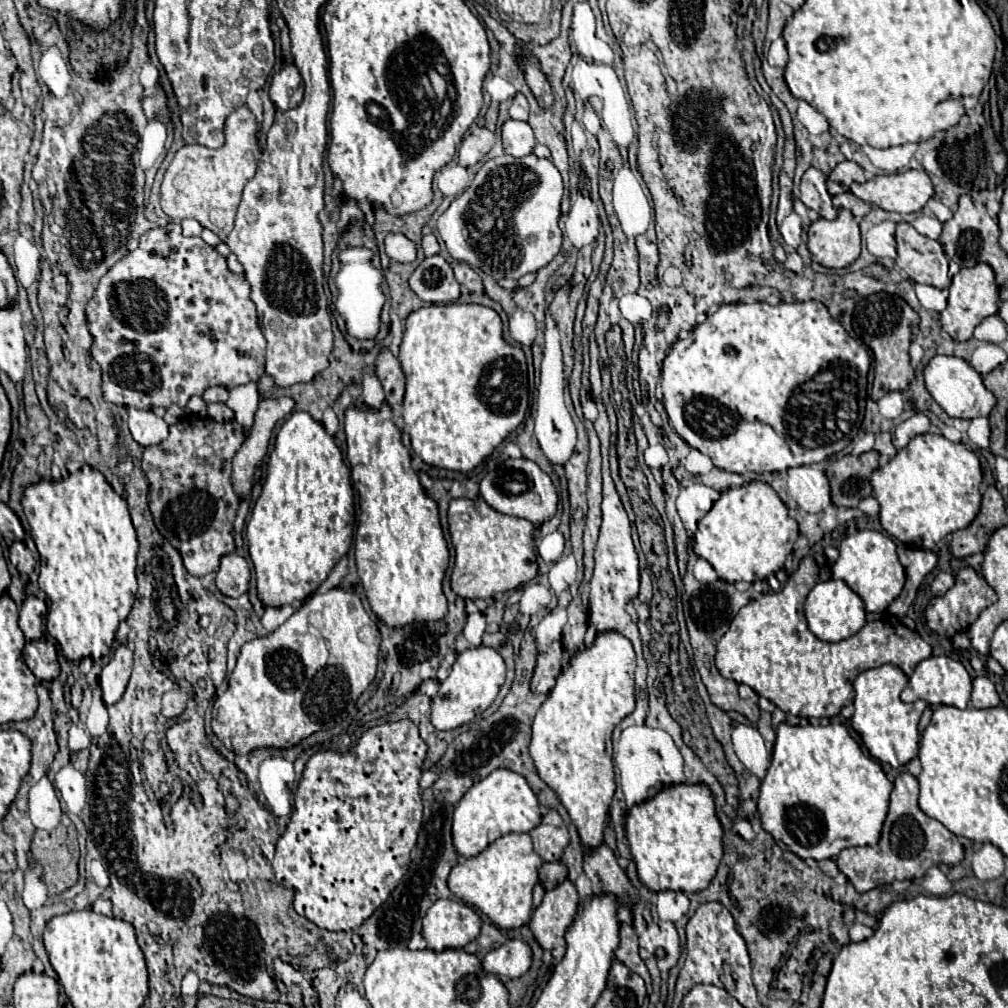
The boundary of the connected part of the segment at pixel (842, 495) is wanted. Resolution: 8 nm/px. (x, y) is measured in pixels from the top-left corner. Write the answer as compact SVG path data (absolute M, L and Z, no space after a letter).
M868 451L864 455L844 455L826 467L826 475L832 487L834 505L858 507L858 503L872 493L870 475L878 469L878 453Z

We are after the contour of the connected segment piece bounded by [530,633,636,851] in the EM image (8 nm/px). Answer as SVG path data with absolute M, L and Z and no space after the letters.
M618 633L598 635L594 645L586 651L578 651L570 659L568 669L558 675L556 687L548 693L532 723L530 755L534 759L538 775L560 797L564 809L578 829L580 845L586 851L590 851L590 847L598 847L598 843L604 843L608 807L616 791L612 769L612 731L622 721L622 717L634 711L634 669L636 657L626 637Z

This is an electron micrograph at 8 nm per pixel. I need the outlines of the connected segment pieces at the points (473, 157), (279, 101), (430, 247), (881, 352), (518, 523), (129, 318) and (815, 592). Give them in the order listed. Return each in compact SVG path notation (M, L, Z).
M472 125L458 149L458 163L462 167L476 165L492 149L492 145L494 145L494 133L488 131L486 127Z
M294 63L284 65L282 71L274 73L270 99L274 101L276 109L286 111L290 107L296 107L302 101L302 95L304 95L302 77L298 75L298 67L294 67Z
M433 234L423 236L421 246L426 257L431 257L440 253L439 243Z
M874 293L866 299L860 299L856 303L854 315L852 315L852 327L862 339L864 345L868 345L874 353L874 387L872 387L872 399L878 401L882 395L890 391L906 391L910 381L914 379L914 369L910 365L908 347L912 339L912 325L918 323L918 313L900 297L888 295L888 293Z
M454 499L448 509L448 525L452 545L456 549L456 561L452 569L452 591L462 599L490 599L496 593L512 591L522 583L536 577L536 549L534 549L534 525L528 519L508 517L486 505L484 499Z
M170 221L166 227L156 227L156 229L146 231L140 237L138 249L128 253L126 257L122 257L100 279L94 297L86 305L86 321L88 321L88 329L90 329L92 337L94 337L92 357L96 359L96 363L102 369L102 391L104 391L104 399L108 403L130 405L130 407L136 407L136 409L152 409L156 405L170 407L172 403L184 407L190 397L202 395L212 385L224 385L226 389L234 389L234 387L238 387L242 383L258 381L264 375L266 339L264 339L260 323L258 323L256 305L250 299L250 283L246 283L246 275L244 273L232 273L228 269L228 265L226 265L226 259L214 247L206 245L200 237L184 237L178 221Z
M830 579L830 581L818 583L806 597L804 613L806 613L810 631L822 641L848 639L854 633L858 633L866 621L866 609L862 599L846 583L842 583L842 579Z

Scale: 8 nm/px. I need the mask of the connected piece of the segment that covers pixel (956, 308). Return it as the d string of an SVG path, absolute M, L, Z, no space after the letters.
M978 263L976 267L962 267L954 277L952 277L952 287L950 287L950 297L948 297L948 307L940 313L940 323L942 329L958 343L964 343L972 337L972 331L976 325L986 319L988 315L994 315L998 311L998 285L994 279L994 271L986 263Z

